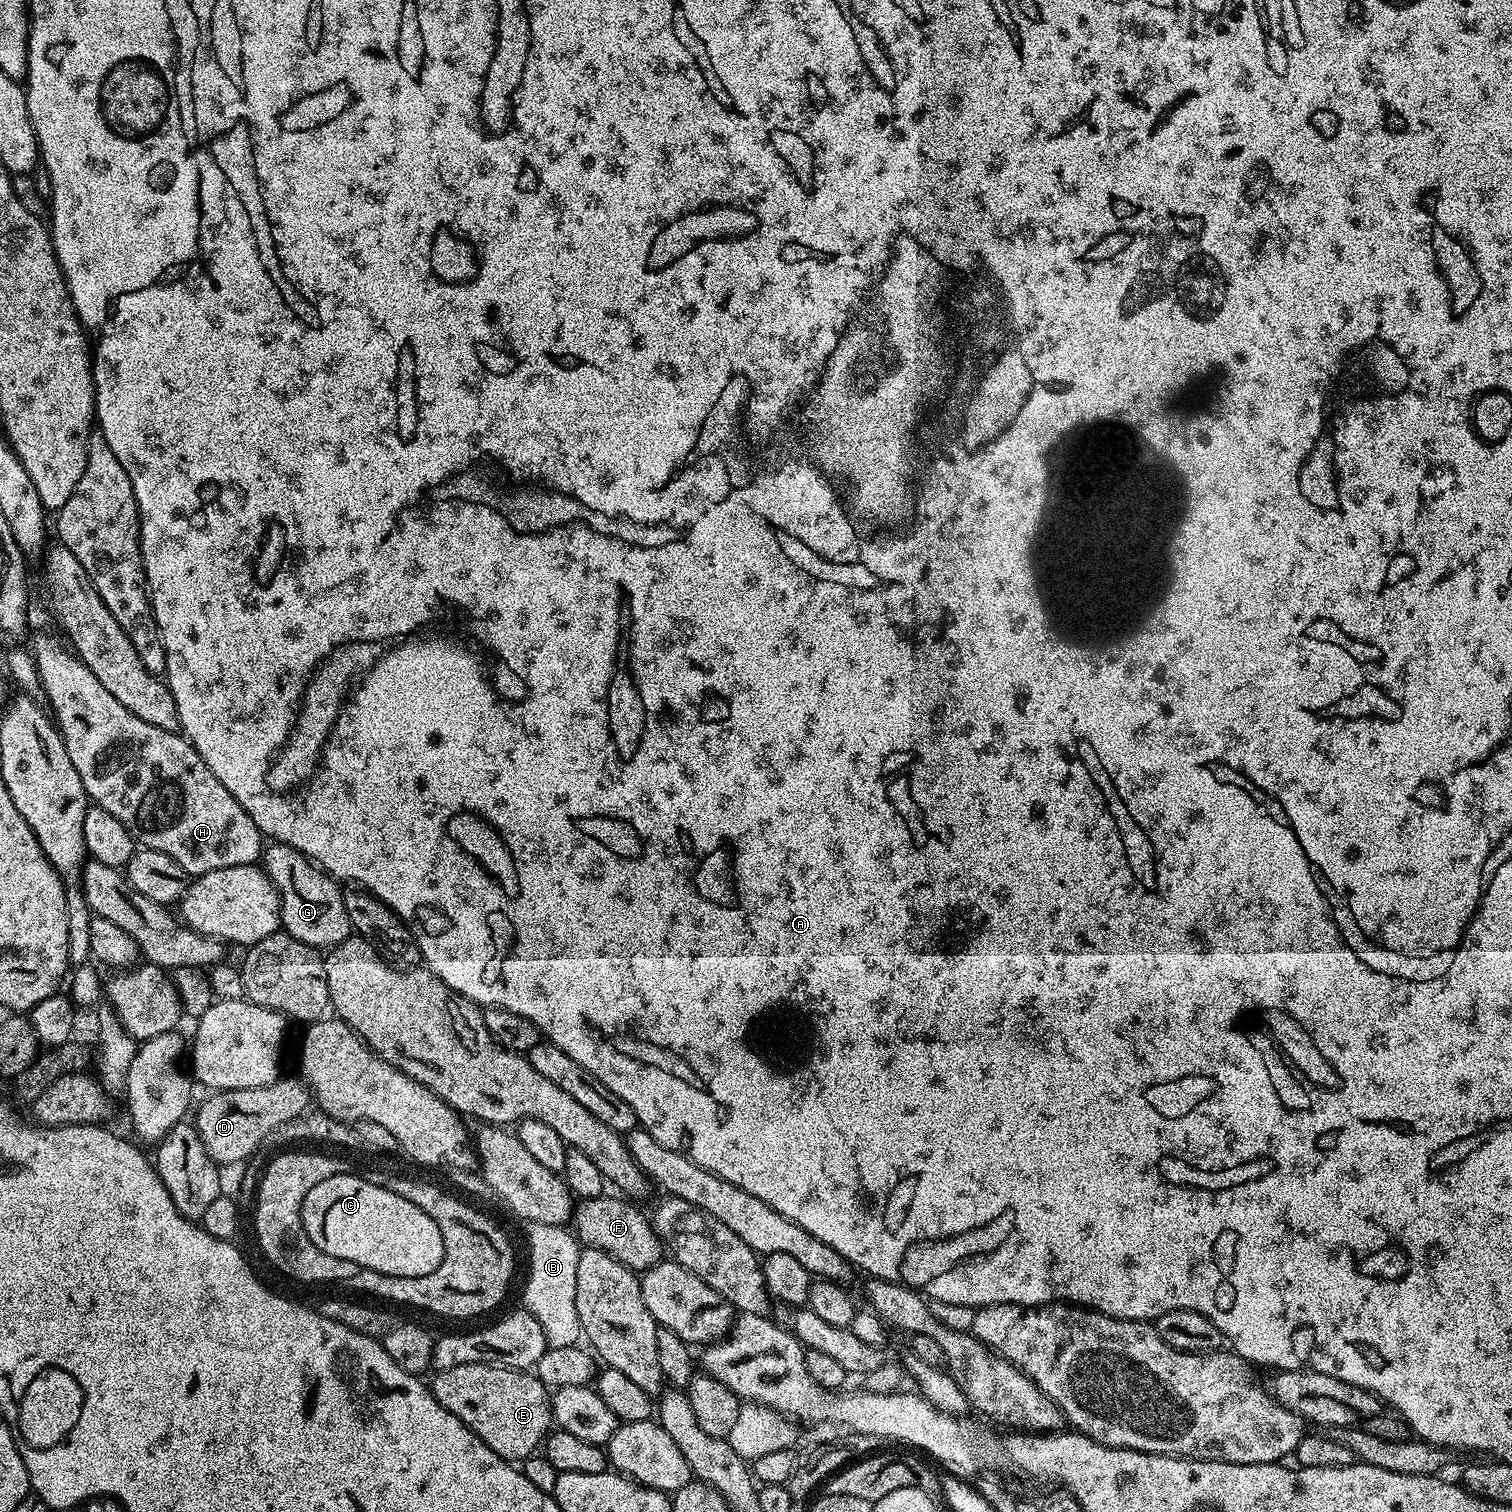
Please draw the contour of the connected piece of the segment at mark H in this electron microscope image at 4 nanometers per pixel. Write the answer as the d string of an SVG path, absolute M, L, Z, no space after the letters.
M40 636L30 644L30 651L44 687L47 707L60 729L66 754L70 754L78 778L82 778L89 801L114 814L114 818L126 826L132 839L143 847L170 854L189 877L195 878L210 870L226 870L230 866L256 864L262 856L262 837L258 826L254 826L254 818L250 818L250 814L238 806L238 798L234 798L234 794L210 774L210 766L202 762L191 742L185 740L179 731L150 726L150 722L142 722L142 718L130 714L130 710L126 710L126 706L122 706L122 702L118 702L98 678L94 678L79 656L61 644L52 636Z

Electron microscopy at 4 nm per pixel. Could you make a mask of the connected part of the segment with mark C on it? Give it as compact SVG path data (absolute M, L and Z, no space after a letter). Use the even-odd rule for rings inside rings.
M340 1170L334 1178L318 1182L304 1196L300 1213L302 1226L318 1250L326 1250L326 1254L334 1254L357 1269L369 1268L386 1275L428 1275L438 1270L444 1257L442 1234L434 1218L402 1194L386 1190L363 1175L347 1176Z

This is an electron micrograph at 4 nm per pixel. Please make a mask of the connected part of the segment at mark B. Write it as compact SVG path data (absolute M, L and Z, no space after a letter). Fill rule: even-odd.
M528 1224L528 1281L524 1284L523 1307L538 1320L549 1348L576 1344L581 1339L576 1305L578 1258L581 1243L559 1224Z

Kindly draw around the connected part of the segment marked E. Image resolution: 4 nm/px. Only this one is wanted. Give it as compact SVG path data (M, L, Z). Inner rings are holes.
M467 1364L439 1370L430 1380L434 1398L458 1418L494 1454L509 1462L521 1462L539 1449L553 1427L549 1389L528 1370L502 1368L498 1364Z

